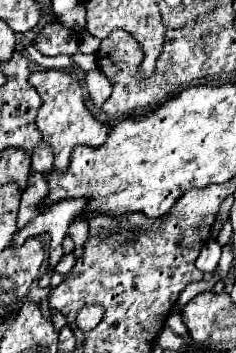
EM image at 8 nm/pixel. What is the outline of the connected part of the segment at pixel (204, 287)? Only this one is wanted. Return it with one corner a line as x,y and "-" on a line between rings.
217,271
213,273
213,277
209,281
202,280
187,285
187,287
180,293
177,303
181,307
183,307
199,293
211,290
216,283
217,283

